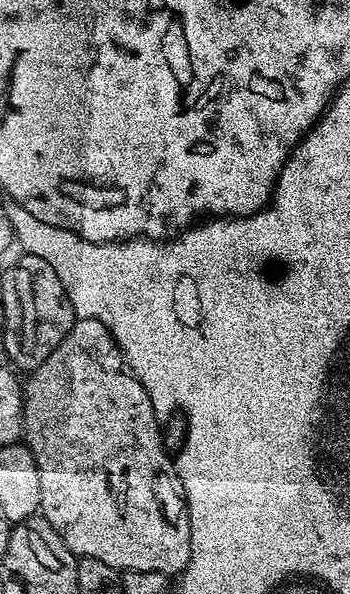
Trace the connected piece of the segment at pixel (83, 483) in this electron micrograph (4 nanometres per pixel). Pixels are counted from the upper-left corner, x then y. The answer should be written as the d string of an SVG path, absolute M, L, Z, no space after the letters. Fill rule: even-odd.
M76 319L70 333L62 337L62 341L50 353L50 357L46 357L46 361L42 361L42 365L38 365L35 371L27 376L27 379L22 387L24 396L22 439L32 451L34 461L38 465L38 485L42 489L39 514L51 525L54 533L62 537L66 549L70 549L72 554L80 559L102 561L121 573L141 571L169 577L176 577L183 573L190 561L188 503L184 500L184 490L180 487L180 478L176 475L173 460L164 452L164 439L160 436L161 420L156 414L146 389L142 389L142 385L132 376L132 372L125 368L124 355L118 349L110 329L106 329L102 321Z

